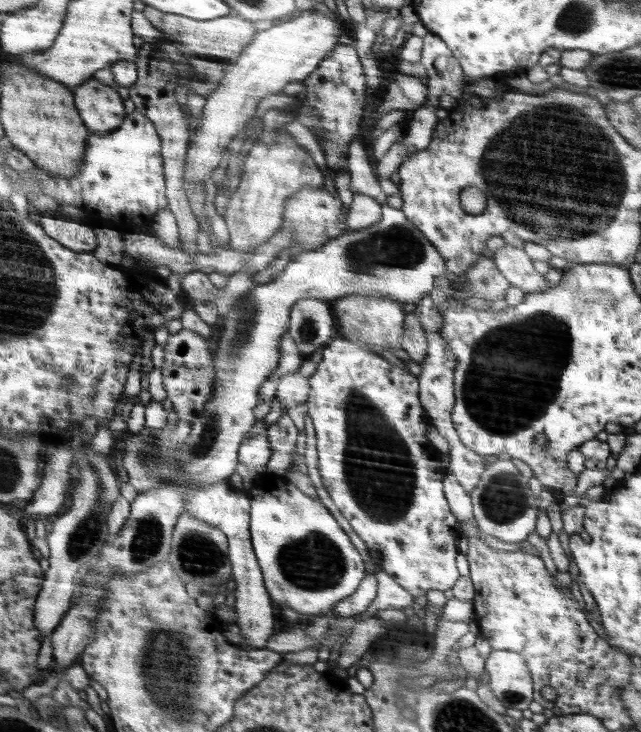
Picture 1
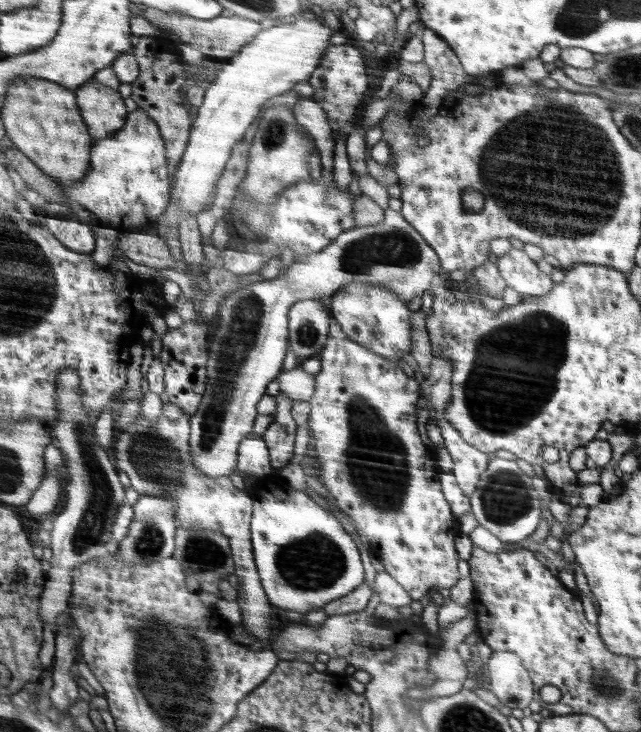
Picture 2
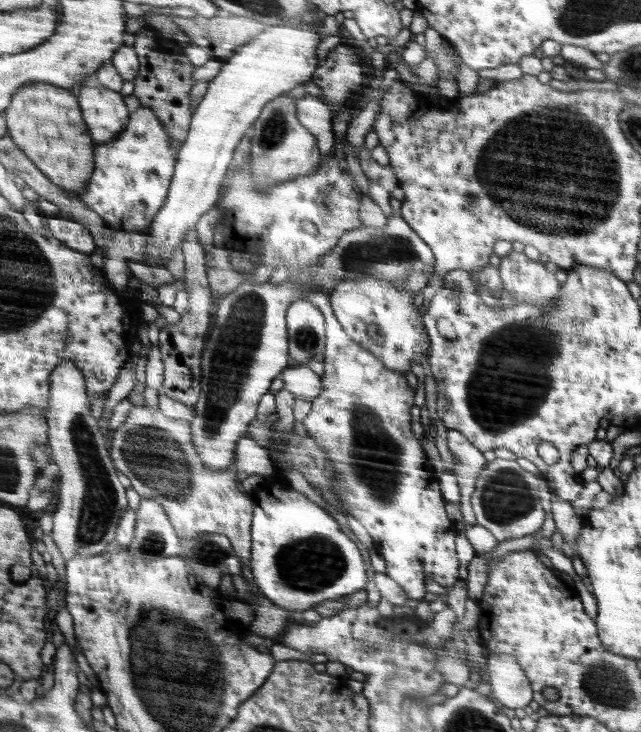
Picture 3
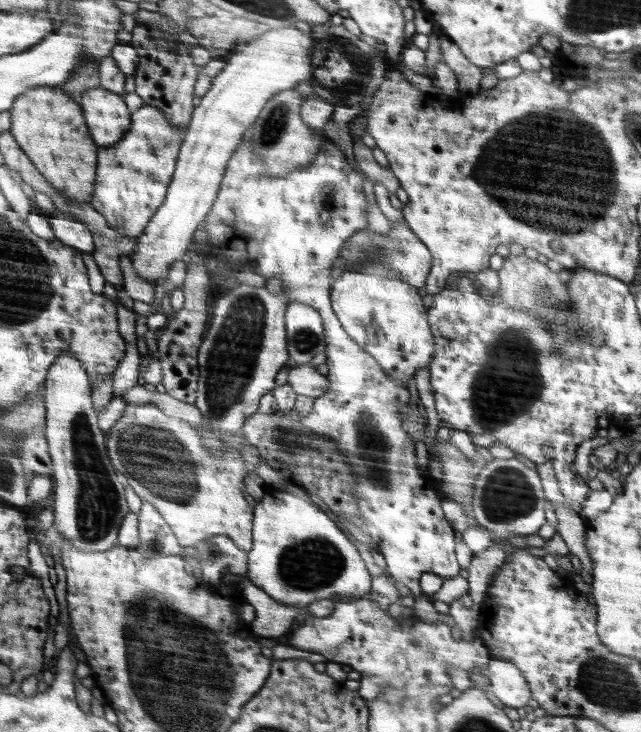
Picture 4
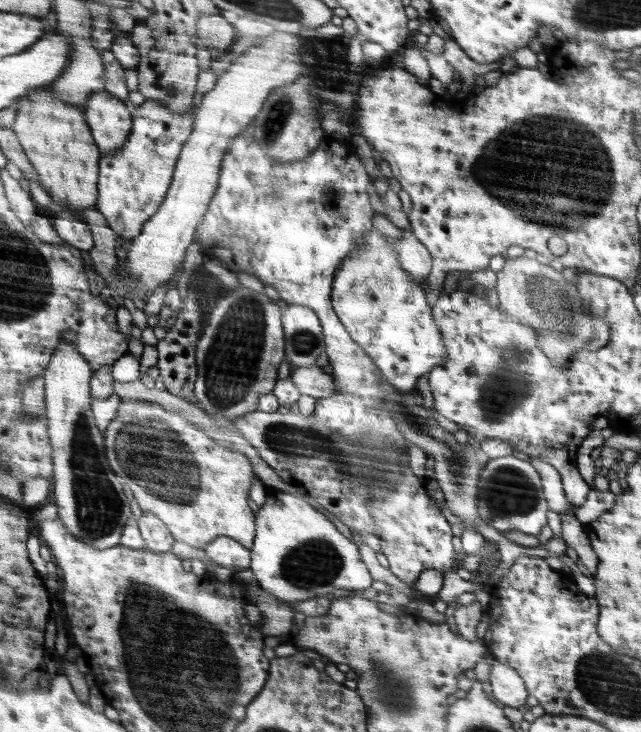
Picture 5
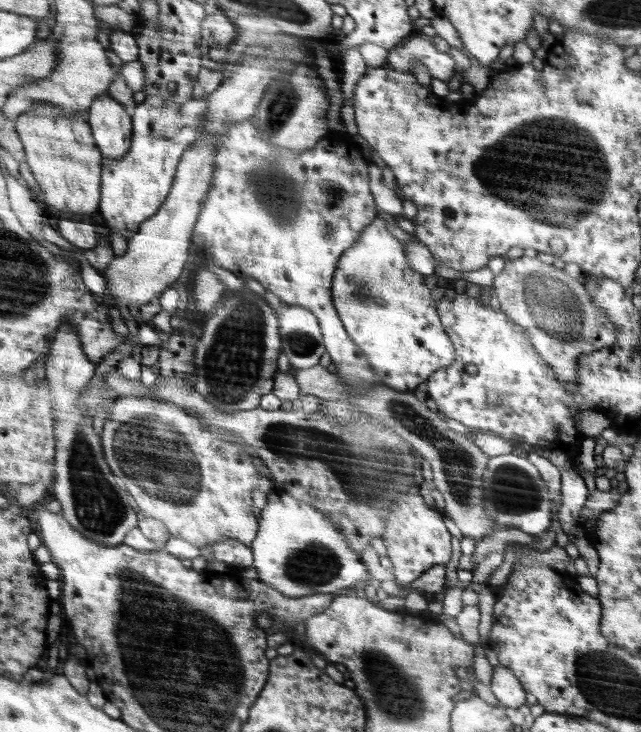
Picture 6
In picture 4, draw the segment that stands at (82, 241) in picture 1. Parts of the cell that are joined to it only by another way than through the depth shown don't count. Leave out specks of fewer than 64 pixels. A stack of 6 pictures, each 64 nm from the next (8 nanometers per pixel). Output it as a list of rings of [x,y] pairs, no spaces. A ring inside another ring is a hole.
[[[54,216],[54,220],[49,221],[55,238],[60,242],[85,253],[91,253],[94,250],[92,233],[84,223],[70,216]]]

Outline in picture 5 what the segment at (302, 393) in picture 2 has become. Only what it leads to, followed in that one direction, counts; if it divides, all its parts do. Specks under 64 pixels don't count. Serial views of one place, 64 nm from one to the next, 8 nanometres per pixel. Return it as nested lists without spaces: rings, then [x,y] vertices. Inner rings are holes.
[[[318,365],[298,367],[290,378],[300,392],[317,400],[332,398],[339,391],[335,386],[335,378],[323,372]]]

